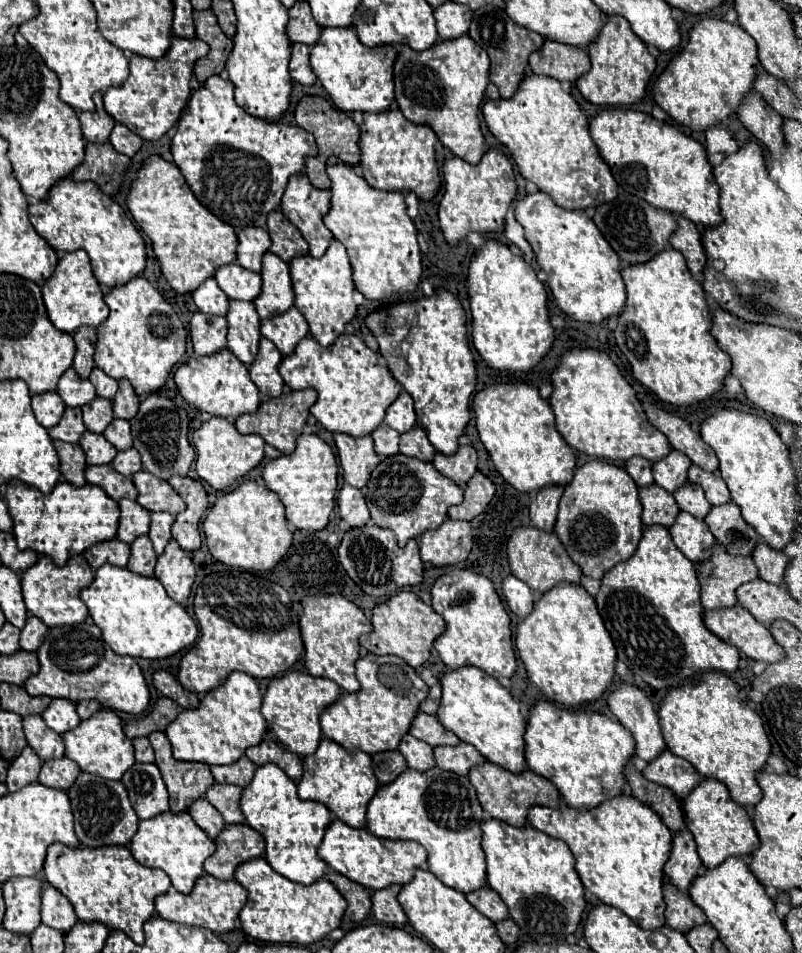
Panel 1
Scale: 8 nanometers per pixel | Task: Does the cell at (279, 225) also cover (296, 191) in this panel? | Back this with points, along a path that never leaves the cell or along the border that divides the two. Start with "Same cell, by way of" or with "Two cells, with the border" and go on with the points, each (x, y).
Two cells, with the border (279, 210), (295, 228), (298, 228), (298, 231), (300, 231), (302, 237), (309, 245), (309, 254)

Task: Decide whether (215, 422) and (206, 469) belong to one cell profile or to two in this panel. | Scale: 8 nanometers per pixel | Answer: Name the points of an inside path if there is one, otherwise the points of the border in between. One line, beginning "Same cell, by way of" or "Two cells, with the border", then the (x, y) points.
Same cell, by way of (204, 457)

